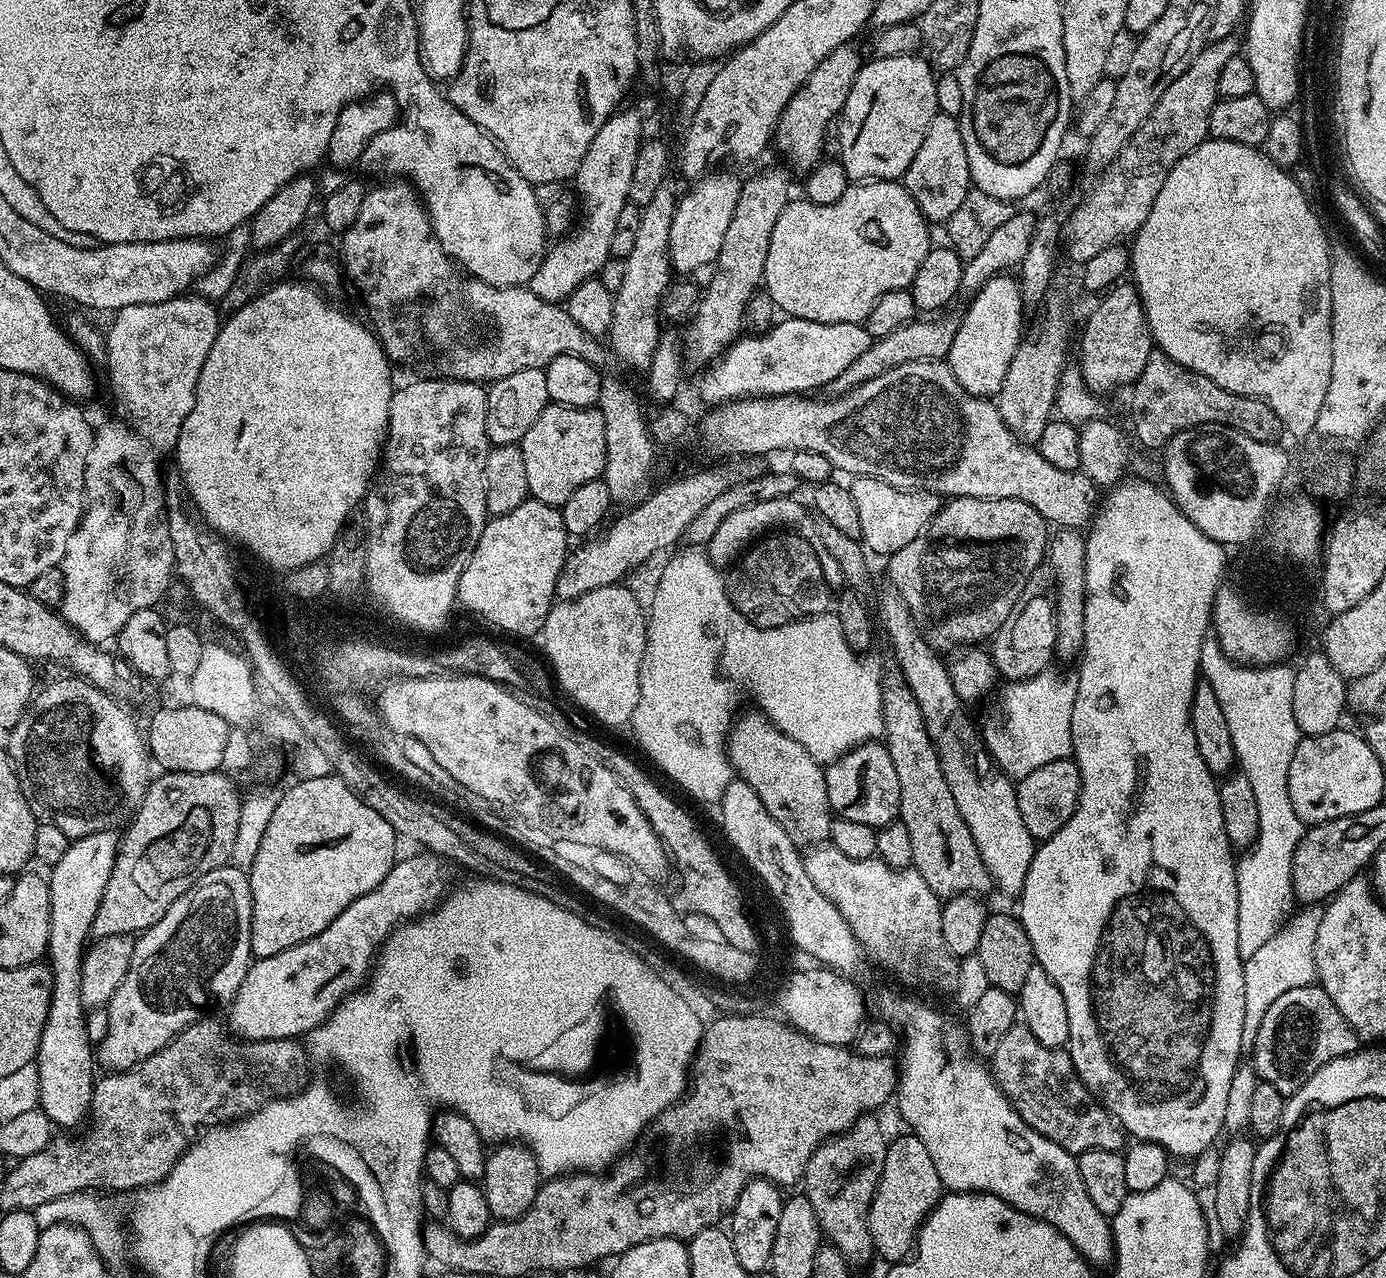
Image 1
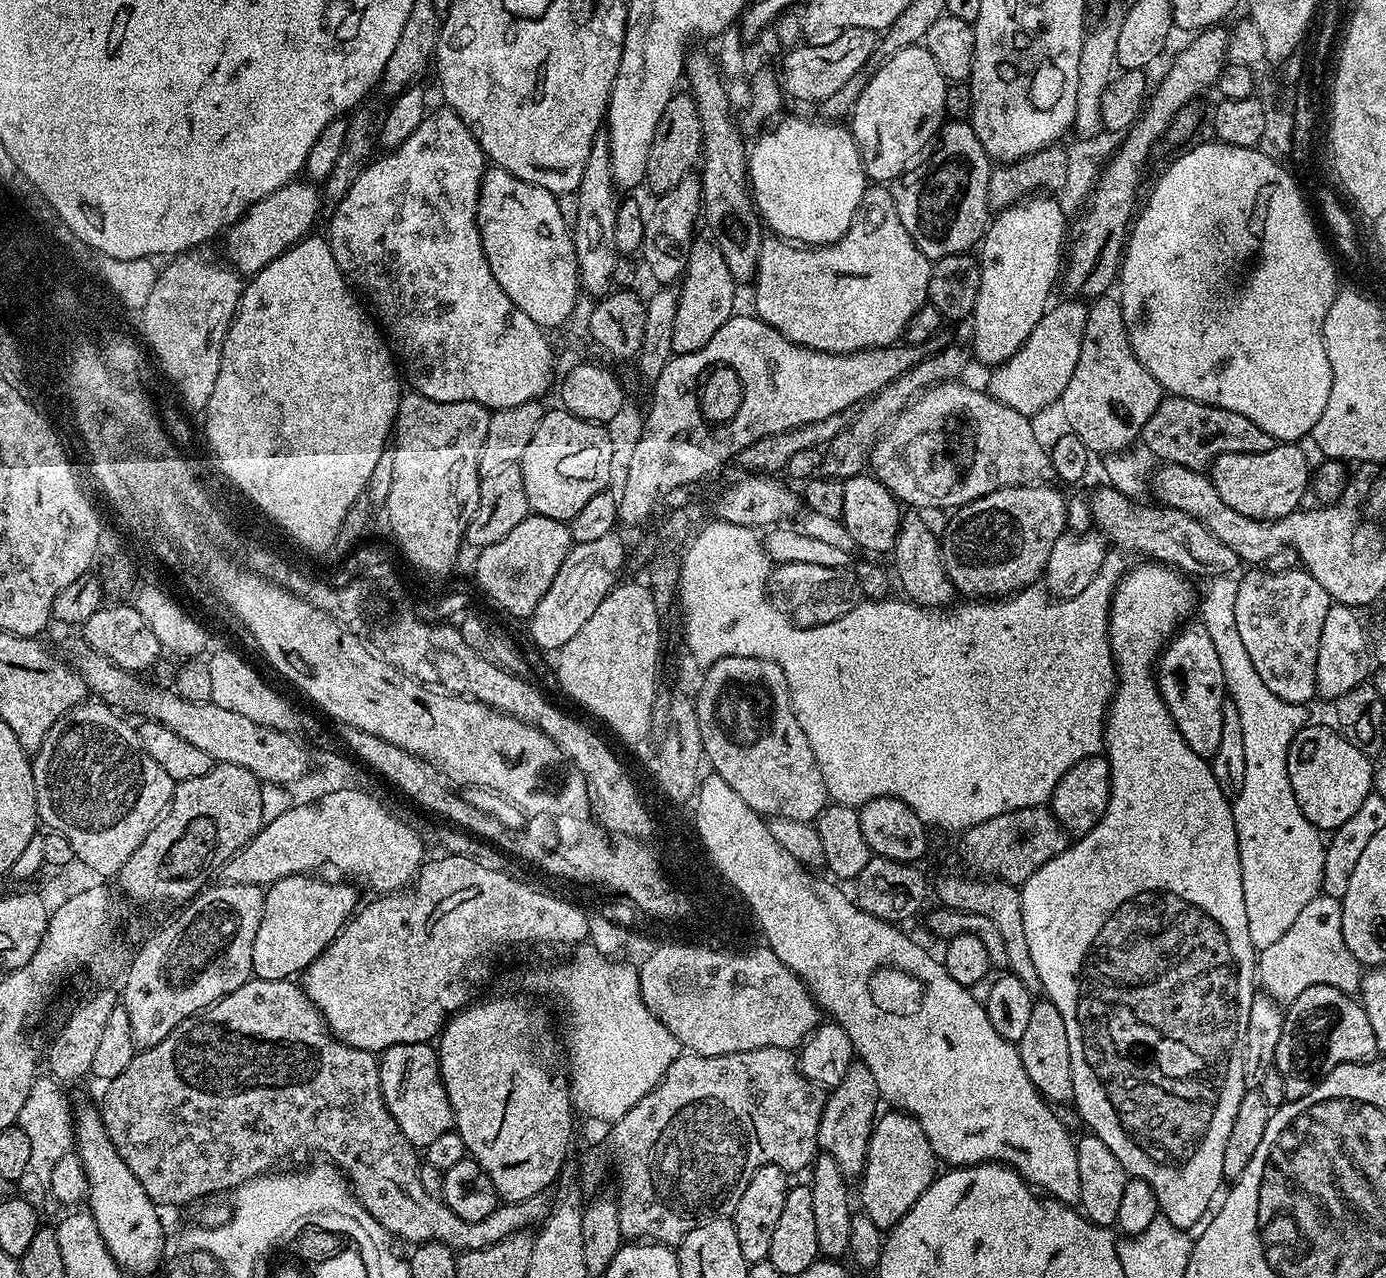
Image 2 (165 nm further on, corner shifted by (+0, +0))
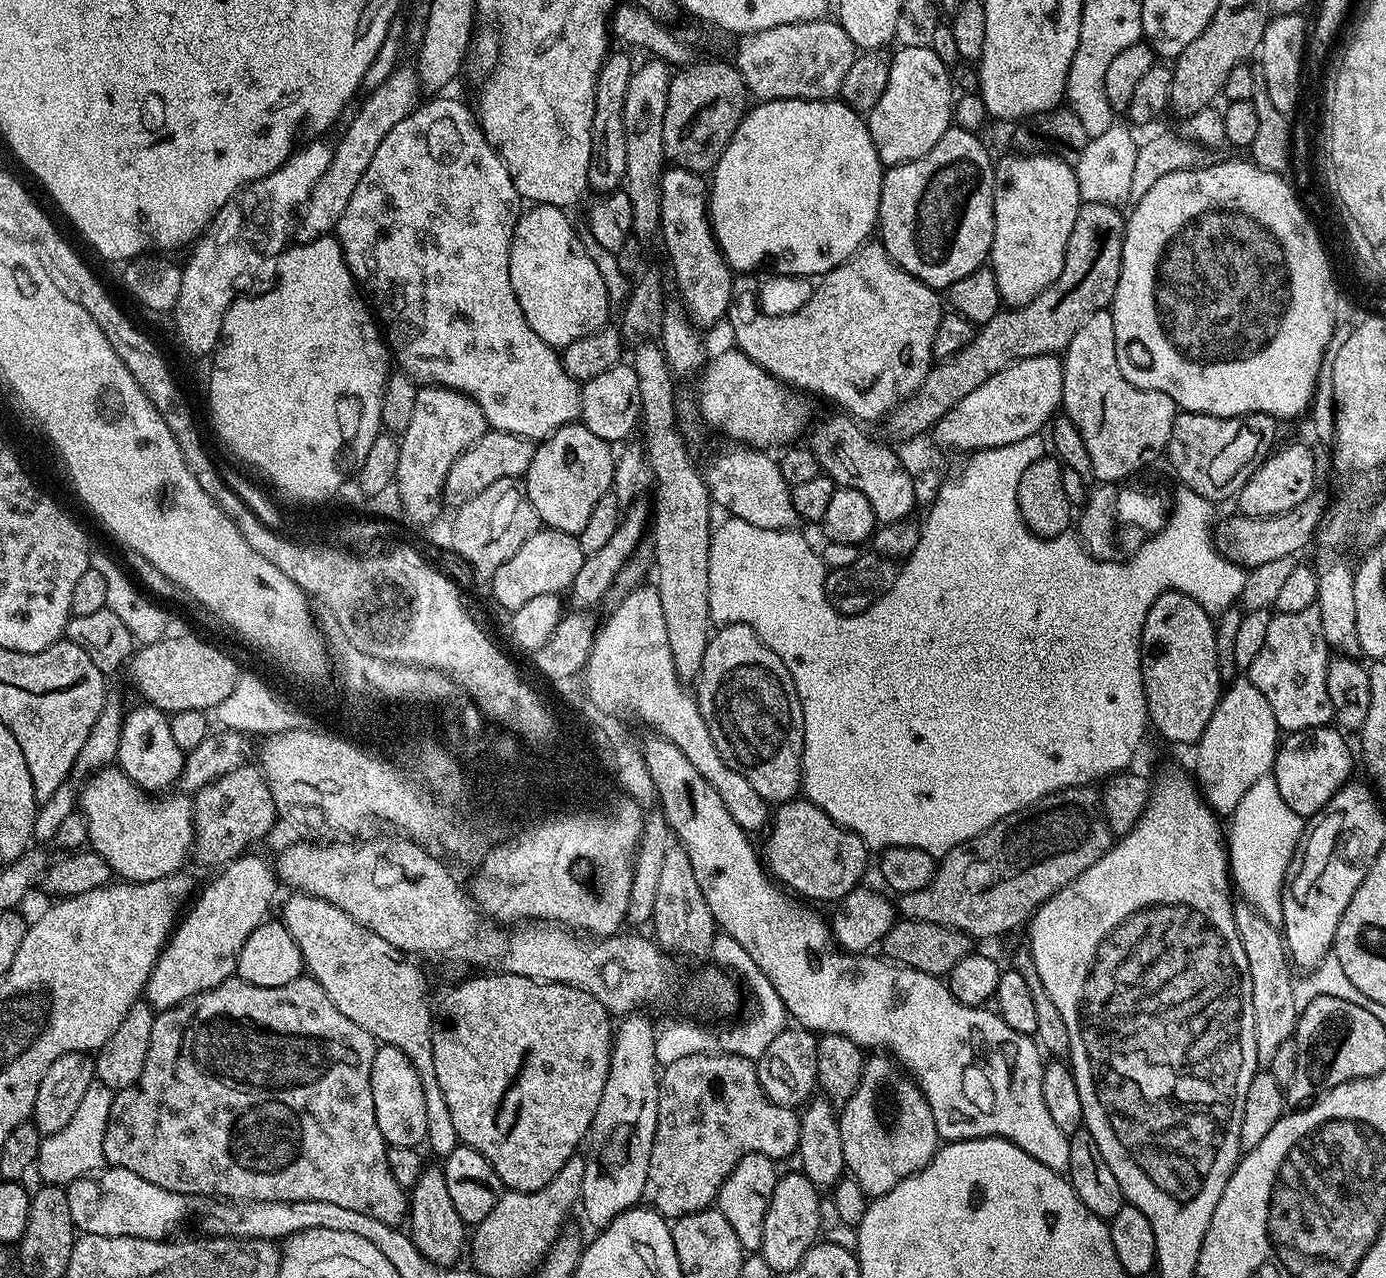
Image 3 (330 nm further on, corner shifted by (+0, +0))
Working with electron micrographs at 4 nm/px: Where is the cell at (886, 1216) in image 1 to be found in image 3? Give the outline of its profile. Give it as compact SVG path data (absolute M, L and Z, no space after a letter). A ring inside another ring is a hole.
M884 1054L865 1059L858 1086L838 1115L847 1175L855 1178L870 1198L894 1190L902 1178L925 1168L942 1144L922 1090L895 1059Z

